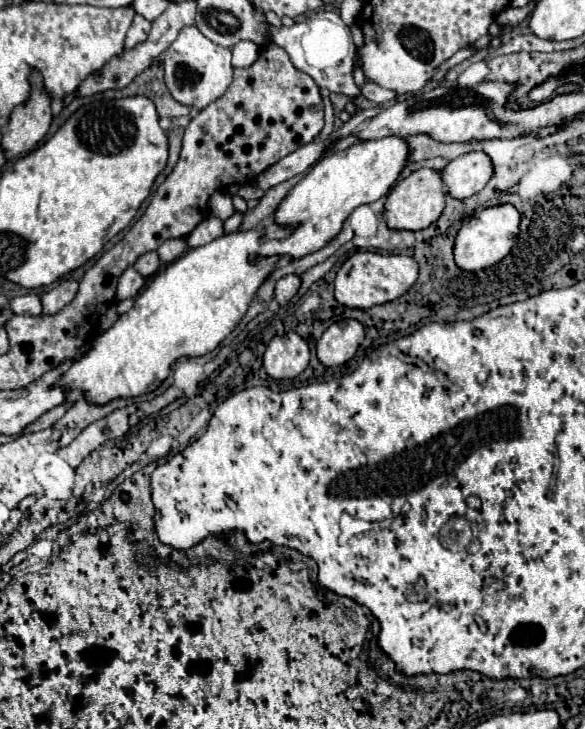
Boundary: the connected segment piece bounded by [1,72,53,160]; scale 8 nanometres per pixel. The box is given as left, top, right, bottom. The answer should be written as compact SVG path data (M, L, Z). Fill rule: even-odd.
M39 72L31 74L31 98L27 104L17 106L7 122L7 126L1 130L3 140L1 148L7 156L7 160L19 158L33 150L47 134L51 124L51 100L43 90L43 82Z

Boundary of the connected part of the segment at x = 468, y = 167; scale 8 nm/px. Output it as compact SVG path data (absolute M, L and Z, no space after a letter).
M469 152L451 160L445 170L441 170L443 184L451 196L465 200L483 190L483 186L493 176L493 166L487 154Z

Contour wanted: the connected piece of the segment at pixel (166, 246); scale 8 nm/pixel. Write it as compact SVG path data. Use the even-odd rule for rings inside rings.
M175 238L175 240L167 240L157 248L157 254L161 258L163 264L171 264L173 260L177 260L187 248L187 242L183 238Z

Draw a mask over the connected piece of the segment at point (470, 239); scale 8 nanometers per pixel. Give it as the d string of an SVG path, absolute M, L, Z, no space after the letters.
M501 204L501 206L489 206L473 216L469 216L467 220L463 220L457 236L455 236L455 264L463 270L475 272L479 268L489 268L491 264L497 264L499 260L503 260L509 250L513 248L517 234L519 234L519 212L515 206L511 204Z

